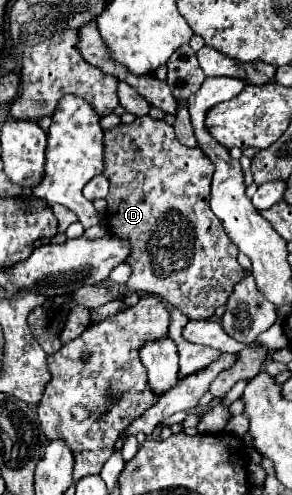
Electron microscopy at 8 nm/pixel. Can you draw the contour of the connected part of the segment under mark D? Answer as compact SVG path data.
M140 116L136 118L132 124L118 124L116 128L110 128L110 130L104 130L104 176L110 180L110 192L106 196L106 202L108 202L108 208L106 208L106 218L104 218L104 226L108 230L108 234L112 236L118 236L118 238L128 238L128 242L132 244L132 254L128 256L128 266L132 268L132 274L128 278L128 282L124 284L124 288L128 292L146 292L146 294L154 294L154 296L160 296L162 300L166 300L170 306L174 308L170 312L169 323L169 337L176 342L178 346L178 354L180 354L180 376L188 376L188 374L194 374L202 368L206 368L210 362L218 360L220 352L218 350L212 350L208 346L200 346L200 344L190 344L186 342L181 336L183 327L190 320L206 320L214 314L214 310L218 306L224 306L226 304L226 298L230 296L234 284L246 274L244 268L236 262L236 256L238 256L238 250L236 250L236 244L228 238L228 234L224 234L224 226L220 226L220 220L212 214L208 202L210 202L210 184L212 184L212 160L200 150L200 148L186 148L182 146L176 136L174 136L174 130L170 124L166 124L164 120L154 120L150 116Z

